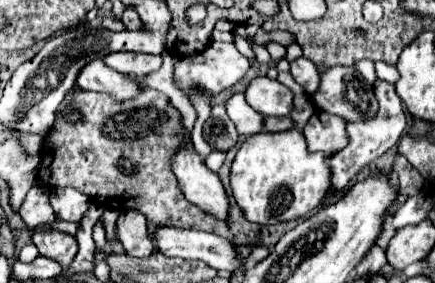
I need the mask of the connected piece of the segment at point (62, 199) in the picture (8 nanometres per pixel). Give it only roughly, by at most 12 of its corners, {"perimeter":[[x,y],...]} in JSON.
{"perimeter":[[53,189],[59,219],[78,223],[91,200],[75,189]]}

